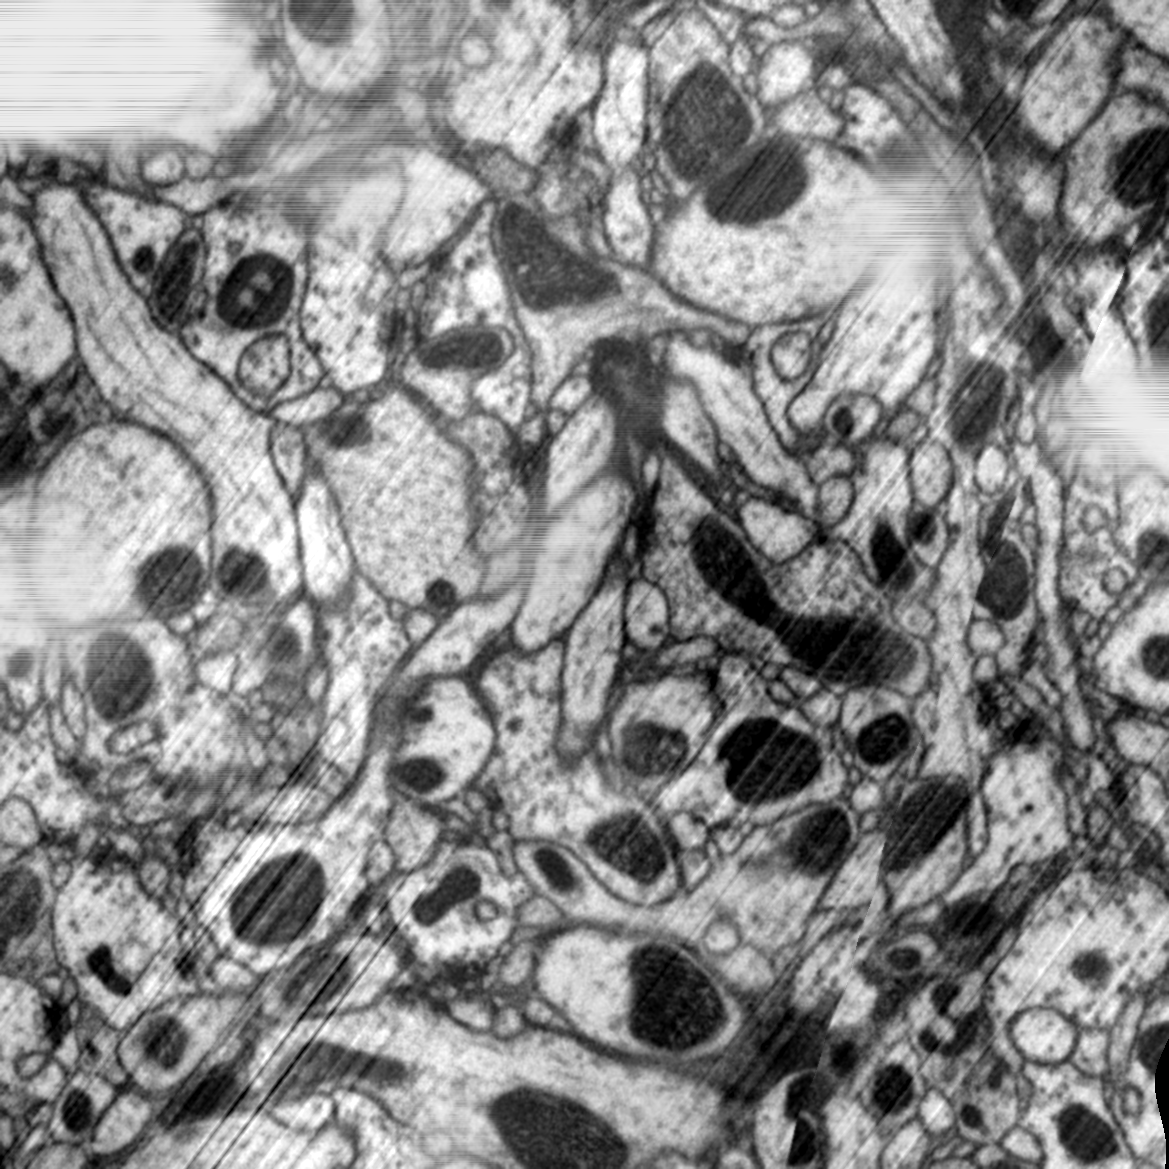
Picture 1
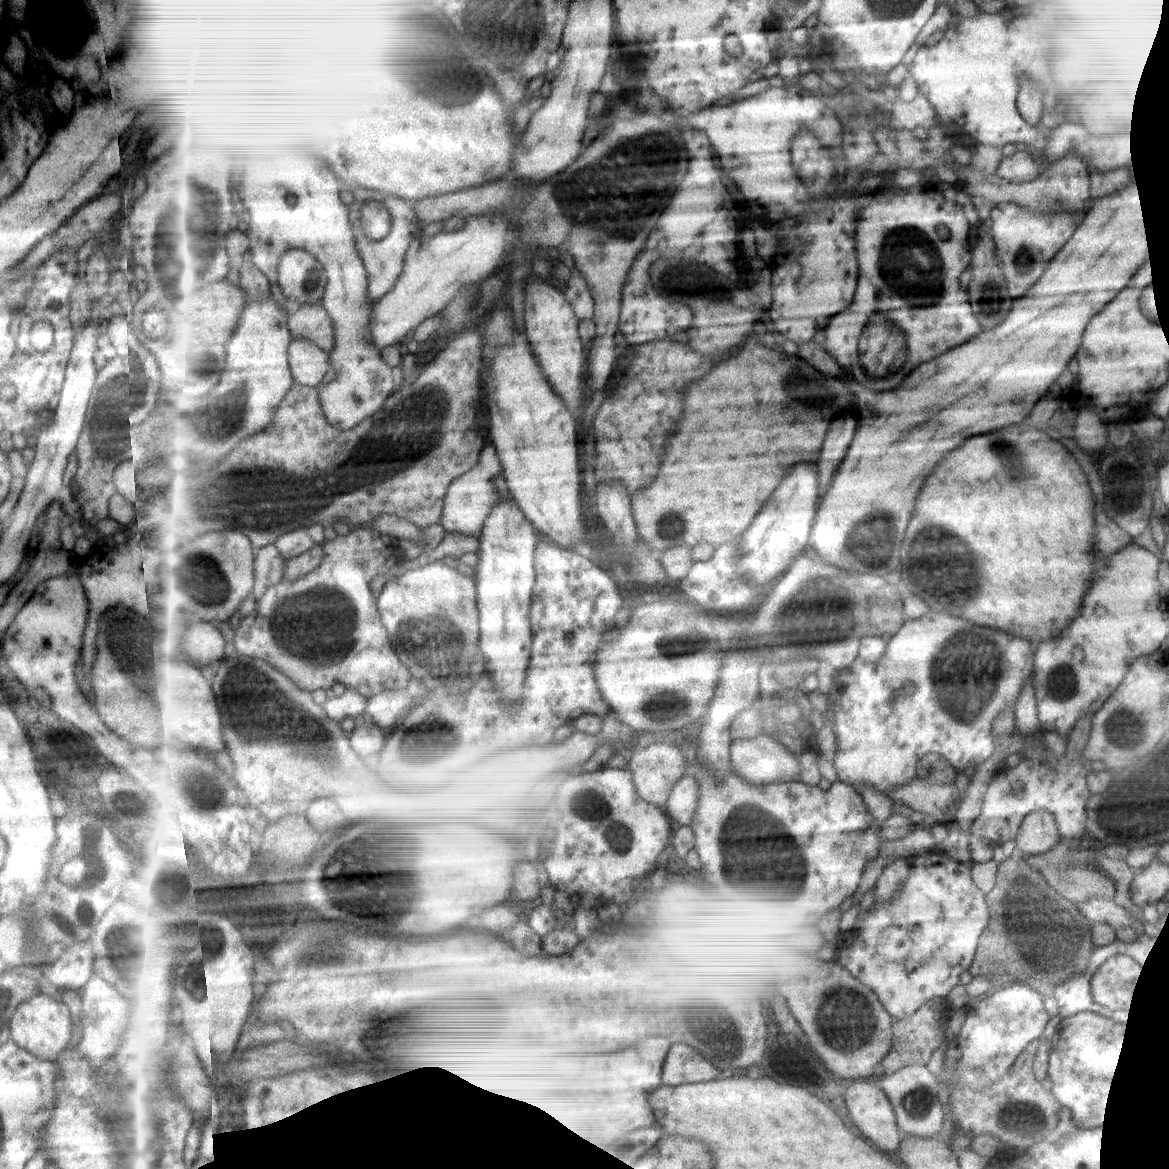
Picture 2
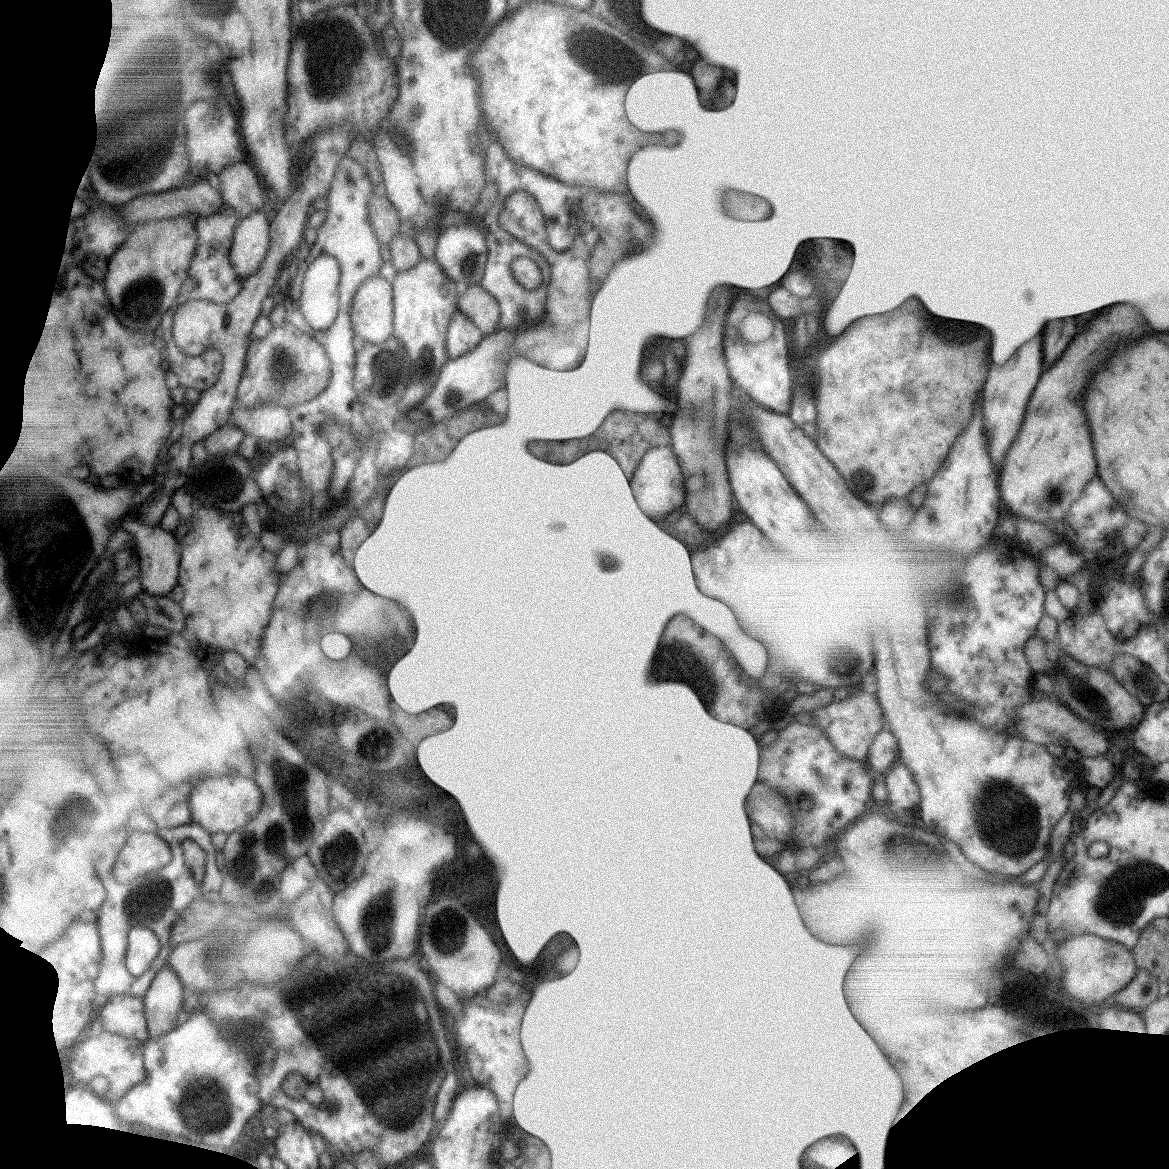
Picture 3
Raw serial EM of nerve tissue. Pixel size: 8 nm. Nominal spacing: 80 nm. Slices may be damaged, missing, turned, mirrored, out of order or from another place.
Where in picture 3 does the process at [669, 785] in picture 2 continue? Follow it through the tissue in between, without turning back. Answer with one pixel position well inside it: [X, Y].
[851, 724]

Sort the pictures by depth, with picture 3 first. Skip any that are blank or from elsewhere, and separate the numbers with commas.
3, 1, 2

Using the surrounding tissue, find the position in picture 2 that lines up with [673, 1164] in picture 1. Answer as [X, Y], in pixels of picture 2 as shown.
[326, 1039]

